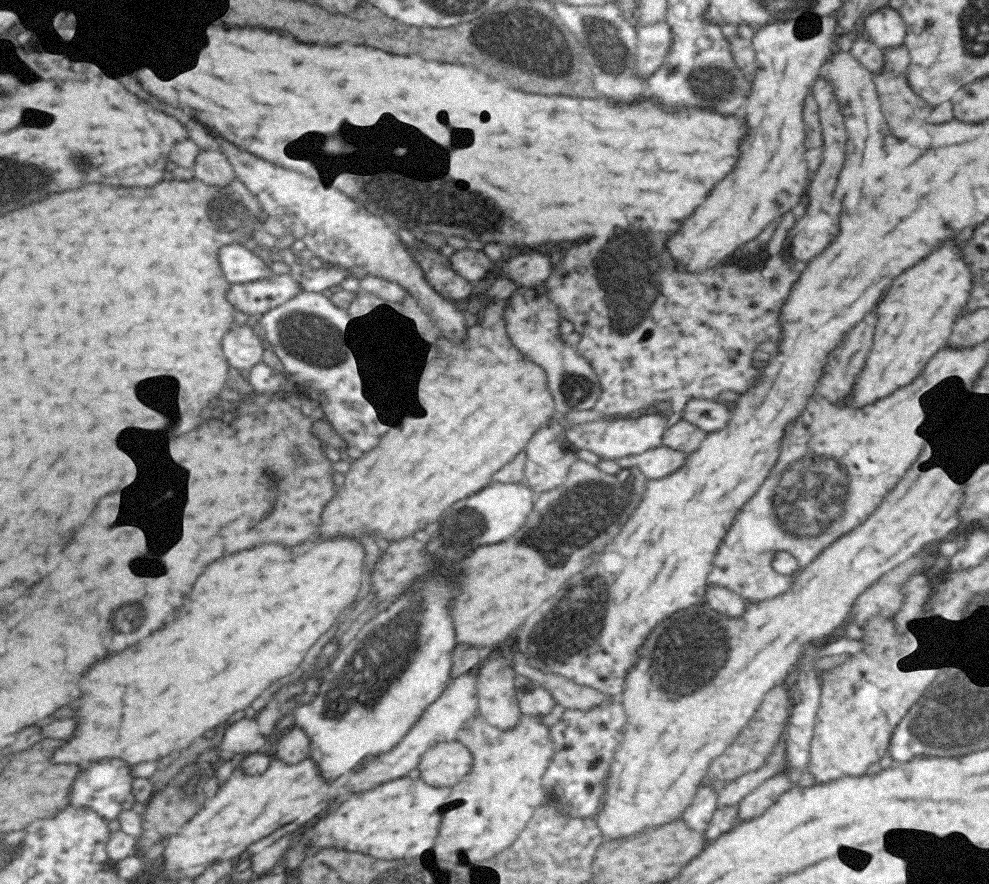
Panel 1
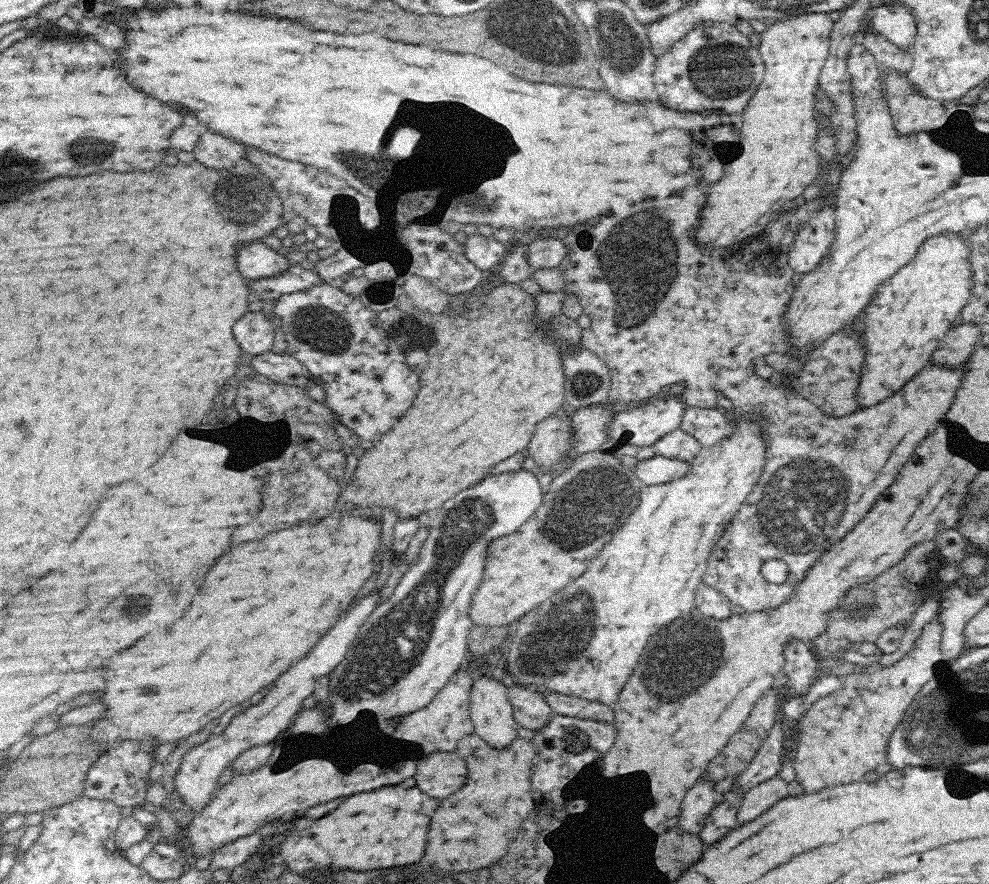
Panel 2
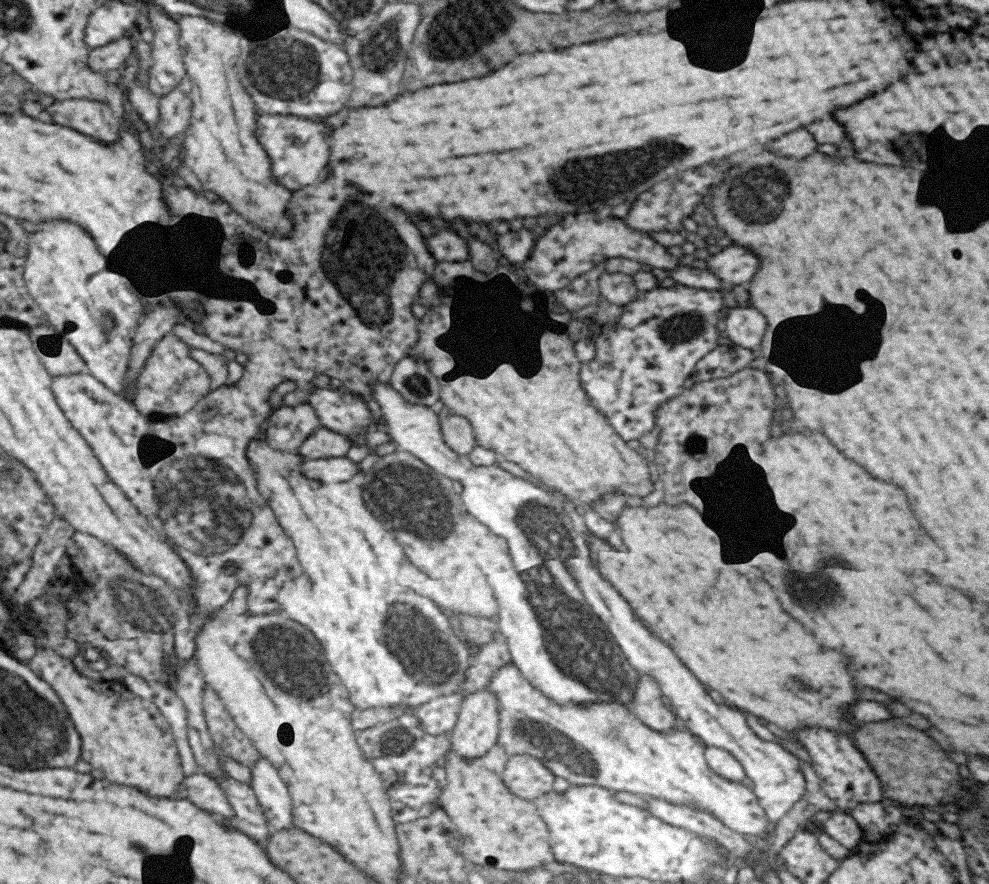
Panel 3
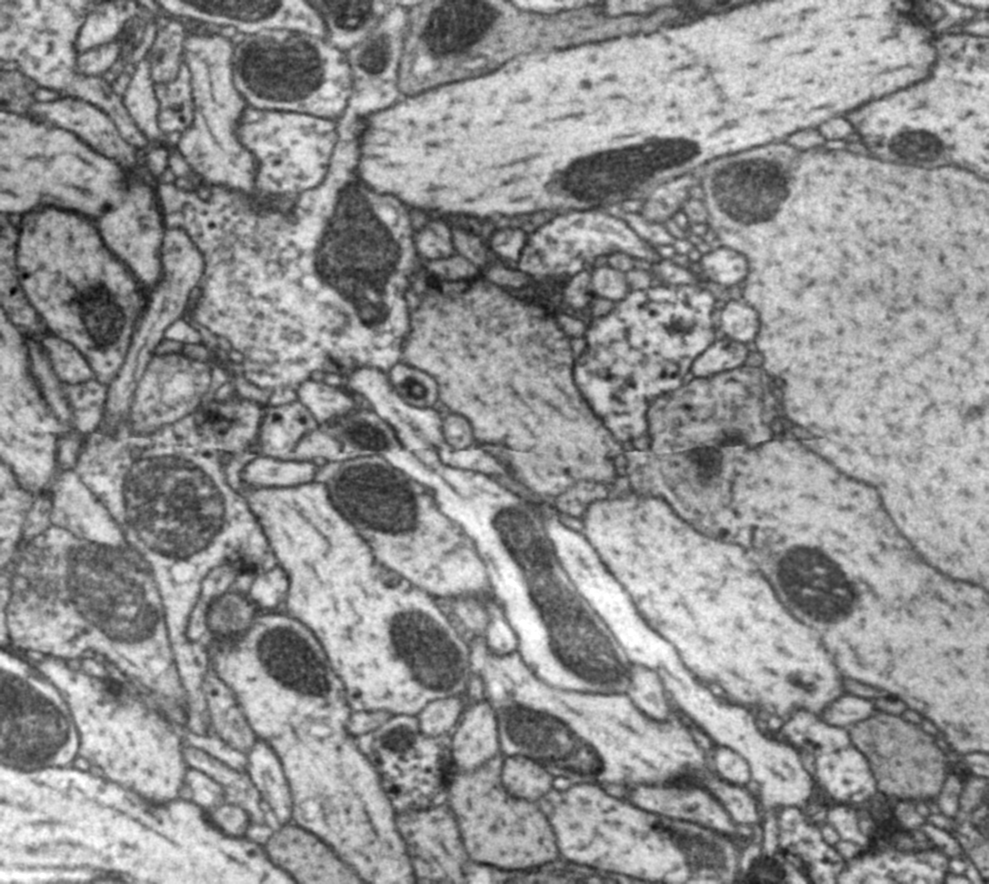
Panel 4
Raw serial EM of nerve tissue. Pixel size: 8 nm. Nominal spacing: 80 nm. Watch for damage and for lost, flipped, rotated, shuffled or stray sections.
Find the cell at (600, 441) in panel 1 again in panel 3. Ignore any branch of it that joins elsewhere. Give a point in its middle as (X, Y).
(338, 411)

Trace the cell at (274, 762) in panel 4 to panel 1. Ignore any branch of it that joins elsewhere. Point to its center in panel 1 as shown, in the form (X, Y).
(700, 812)

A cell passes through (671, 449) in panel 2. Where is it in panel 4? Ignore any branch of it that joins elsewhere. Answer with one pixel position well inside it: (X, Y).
(318, 446)

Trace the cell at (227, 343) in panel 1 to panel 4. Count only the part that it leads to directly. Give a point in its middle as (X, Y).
(738, 321)

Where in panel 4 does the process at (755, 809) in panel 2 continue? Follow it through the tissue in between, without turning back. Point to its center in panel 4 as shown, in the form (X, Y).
(205, 793)

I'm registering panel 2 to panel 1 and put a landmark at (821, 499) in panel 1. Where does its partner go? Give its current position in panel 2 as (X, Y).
(813, 508)

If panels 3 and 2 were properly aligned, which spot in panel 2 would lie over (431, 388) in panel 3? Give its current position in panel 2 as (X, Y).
(573, 389)

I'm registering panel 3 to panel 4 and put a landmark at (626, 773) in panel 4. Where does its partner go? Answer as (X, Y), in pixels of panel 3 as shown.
(623, 774)

